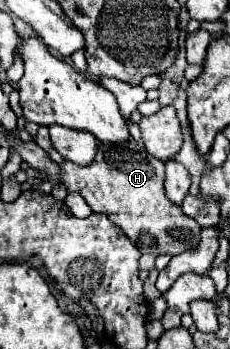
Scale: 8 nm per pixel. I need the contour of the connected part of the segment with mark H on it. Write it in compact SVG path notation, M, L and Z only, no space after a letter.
M137 140L123 144L99 144L97 156L89 166L77 166L73 162L61 162L61 184L67 192L79 192L93 212L103 212L117 224L125 236L143 254L181 254L193 250L199 244L199 224L185 216L181 208L171 204L163 190L165 164L145 152Z

